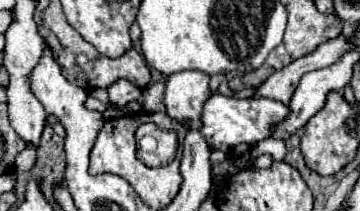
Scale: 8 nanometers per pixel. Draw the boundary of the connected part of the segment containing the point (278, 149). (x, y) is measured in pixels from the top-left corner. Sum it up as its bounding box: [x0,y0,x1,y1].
[251,137,285,161]

